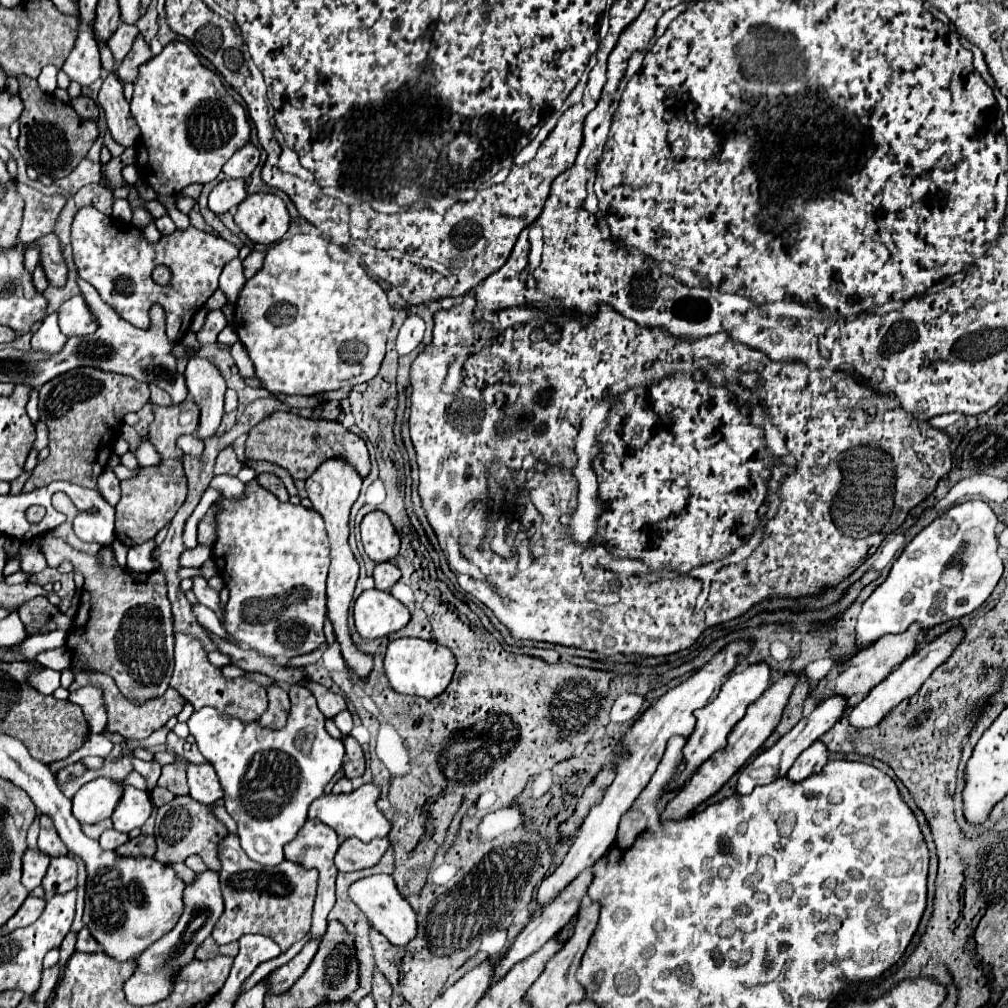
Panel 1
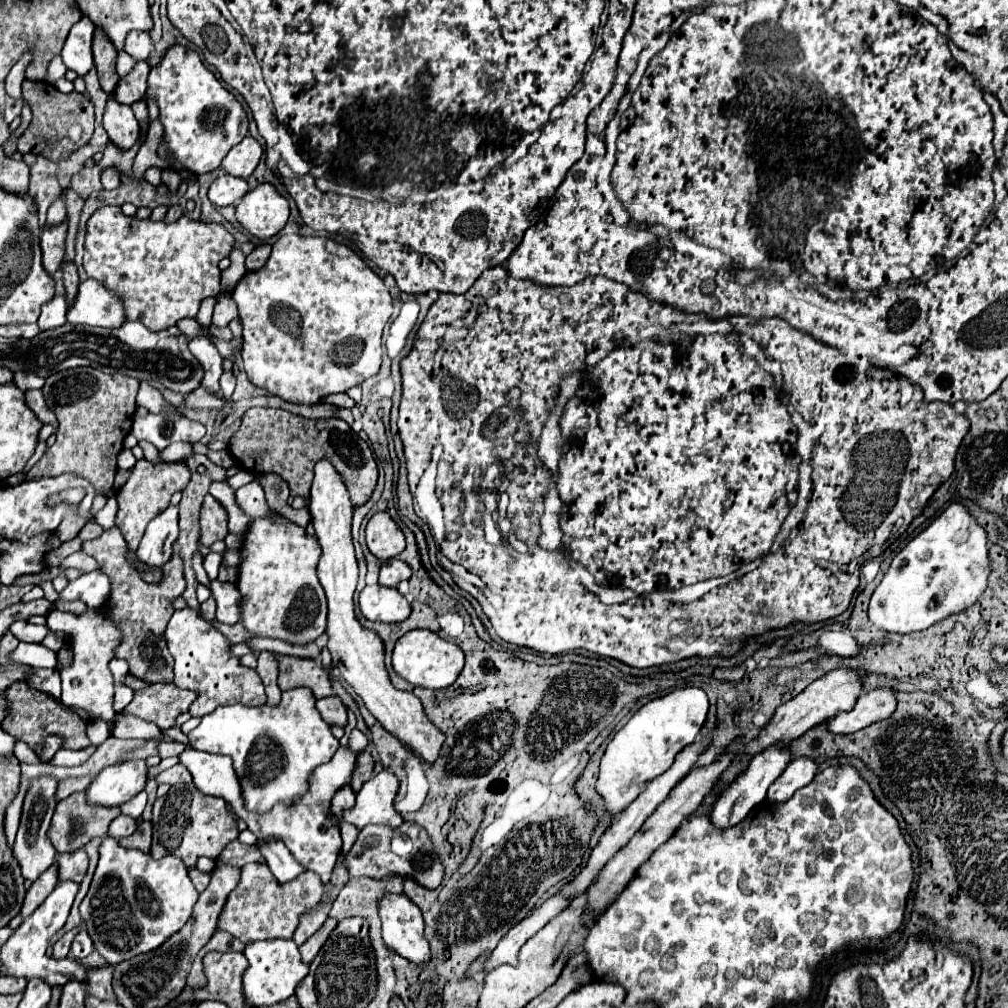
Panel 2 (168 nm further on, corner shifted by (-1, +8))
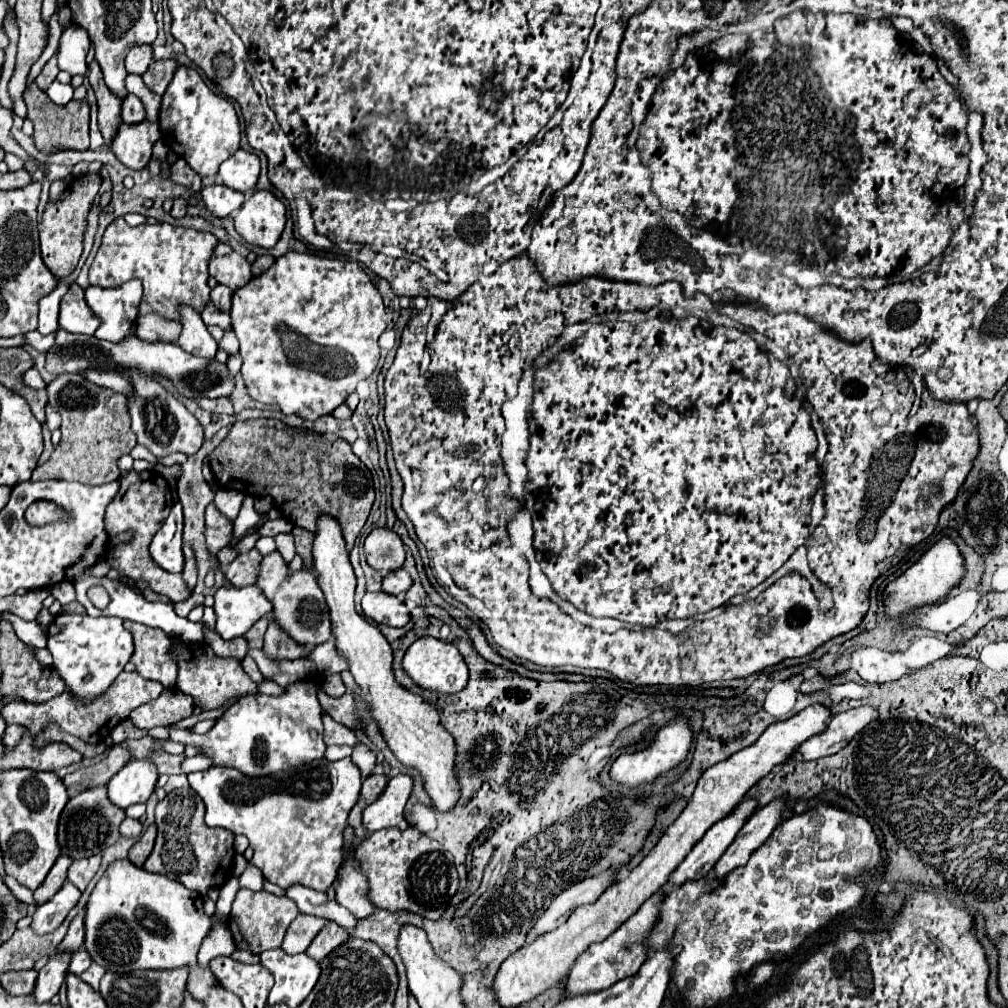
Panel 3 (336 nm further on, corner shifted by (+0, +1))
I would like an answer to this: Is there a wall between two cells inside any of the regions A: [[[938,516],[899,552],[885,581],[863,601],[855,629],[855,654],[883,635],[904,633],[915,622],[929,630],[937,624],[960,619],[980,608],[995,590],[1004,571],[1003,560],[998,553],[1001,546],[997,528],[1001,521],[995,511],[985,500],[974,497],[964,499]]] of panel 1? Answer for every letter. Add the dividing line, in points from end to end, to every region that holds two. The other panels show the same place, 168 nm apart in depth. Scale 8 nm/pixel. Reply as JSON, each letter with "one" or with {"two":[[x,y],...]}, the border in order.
{"A":"one"}

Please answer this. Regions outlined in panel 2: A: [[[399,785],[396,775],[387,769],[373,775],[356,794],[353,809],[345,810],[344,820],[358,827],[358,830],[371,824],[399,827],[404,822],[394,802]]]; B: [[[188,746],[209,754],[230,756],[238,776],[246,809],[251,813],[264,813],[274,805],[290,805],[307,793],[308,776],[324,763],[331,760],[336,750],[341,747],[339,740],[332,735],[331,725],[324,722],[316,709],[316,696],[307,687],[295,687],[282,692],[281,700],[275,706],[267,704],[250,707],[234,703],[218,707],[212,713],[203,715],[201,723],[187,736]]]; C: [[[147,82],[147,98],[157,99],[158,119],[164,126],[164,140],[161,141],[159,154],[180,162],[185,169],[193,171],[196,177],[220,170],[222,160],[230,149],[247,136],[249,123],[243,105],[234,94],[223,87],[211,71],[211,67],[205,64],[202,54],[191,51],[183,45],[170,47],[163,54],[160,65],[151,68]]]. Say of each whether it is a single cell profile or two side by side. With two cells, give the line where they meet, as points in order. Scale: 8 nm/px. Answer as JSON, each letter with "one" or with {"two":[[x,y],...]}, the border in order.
{"A":"one","B":"one","C":"one"}

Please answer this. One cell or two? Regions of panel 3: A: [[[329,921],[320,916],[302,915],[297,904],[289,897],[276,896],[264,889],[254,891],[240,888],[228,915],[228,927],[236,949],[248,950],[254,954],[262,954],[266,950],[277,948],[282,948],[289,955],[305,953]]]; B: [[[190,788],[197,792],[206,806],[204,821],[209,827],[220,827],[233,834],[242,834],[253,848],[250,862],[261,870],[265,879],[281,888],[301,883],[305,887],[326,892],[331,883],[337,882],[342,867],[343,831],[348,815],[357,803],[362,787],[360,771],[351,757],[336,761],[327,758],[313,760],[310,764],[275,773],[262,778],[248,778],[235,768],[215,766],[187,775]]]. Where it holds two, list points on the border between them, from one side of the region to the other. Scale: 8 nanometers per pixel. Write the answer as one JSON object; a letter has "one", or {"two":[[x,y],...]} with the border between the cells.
{"A":{"two":[[299,912],[286,928],[281,947]]},"B":"one"}

